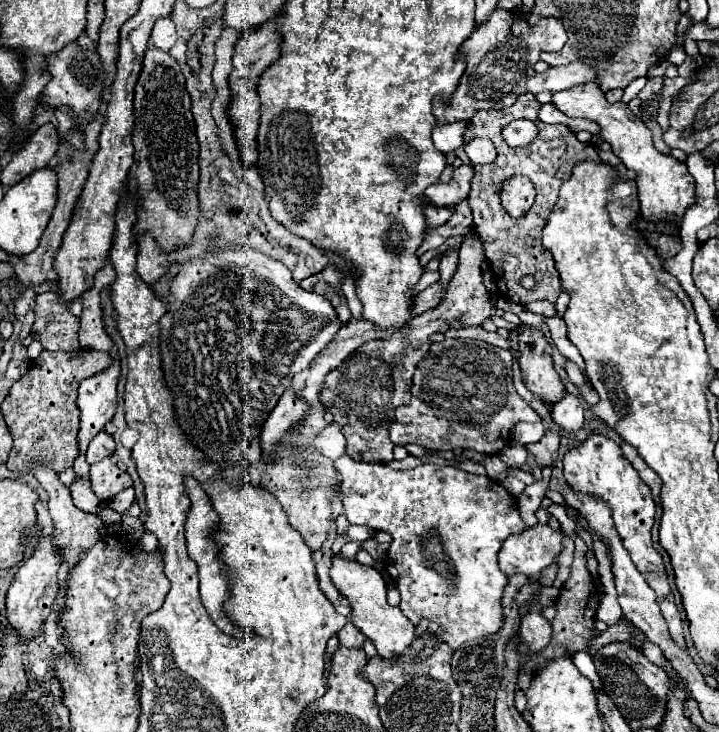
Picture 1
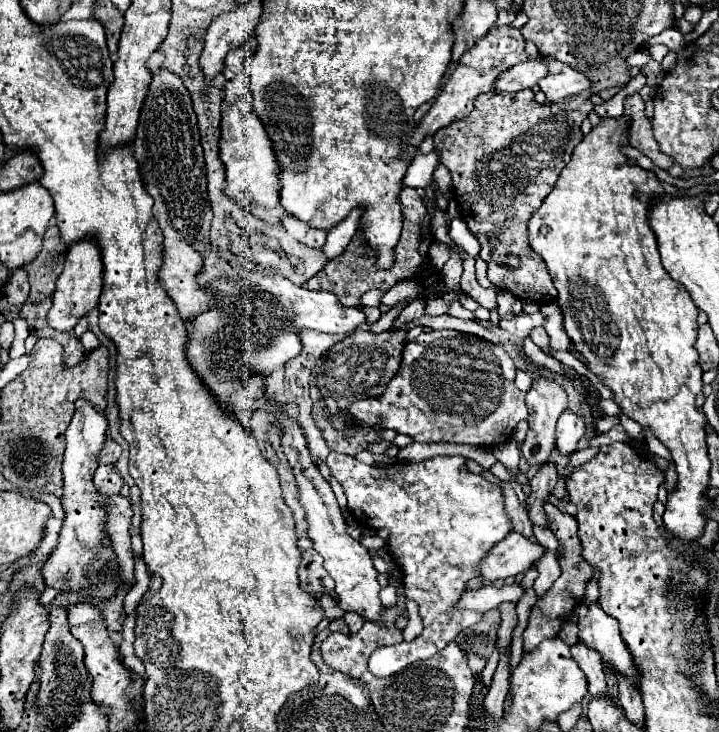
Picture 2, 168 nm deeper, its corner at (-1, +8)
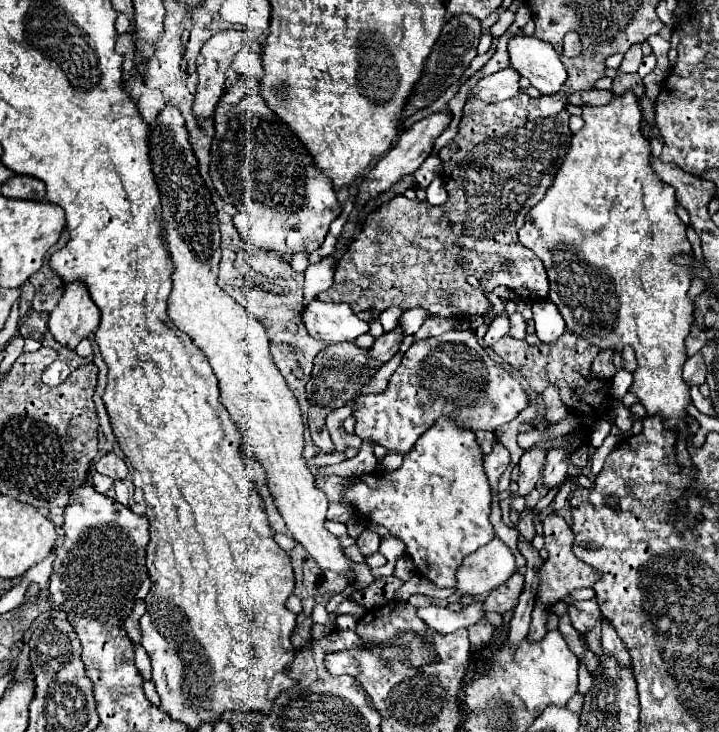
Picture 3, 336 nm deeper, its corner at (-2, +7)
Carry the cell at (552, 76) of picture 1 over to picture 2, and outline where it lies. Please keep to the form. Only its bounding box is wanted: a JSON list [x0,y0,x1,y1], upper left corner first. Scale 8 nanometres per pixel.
[494,60,544,92]

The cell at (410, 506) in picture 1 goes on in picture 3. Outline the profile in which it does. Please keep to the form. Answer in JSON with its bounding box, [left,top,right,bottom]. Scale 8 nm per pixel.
[343,417,495,587]

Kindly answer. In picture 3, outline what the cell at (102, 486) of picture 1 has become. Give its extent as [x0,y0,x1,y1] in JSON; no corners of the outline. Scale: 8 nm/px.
[91,471,115,493]

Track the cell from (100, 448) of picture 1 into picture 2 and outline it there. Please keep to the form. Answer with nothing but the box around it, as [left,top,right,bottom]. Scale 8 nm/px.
[100,440,122,466]

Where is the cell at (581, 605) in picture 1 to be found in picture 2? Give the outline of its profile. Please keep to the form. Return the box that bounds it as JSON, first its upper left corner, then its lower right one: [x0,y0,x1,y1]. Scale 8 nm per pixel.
[524,502,594,652]

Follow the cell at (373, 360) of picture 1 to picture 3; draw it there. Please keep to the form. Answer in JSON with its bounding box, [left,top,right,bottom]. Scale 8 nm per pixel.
[307,341,379,453]

